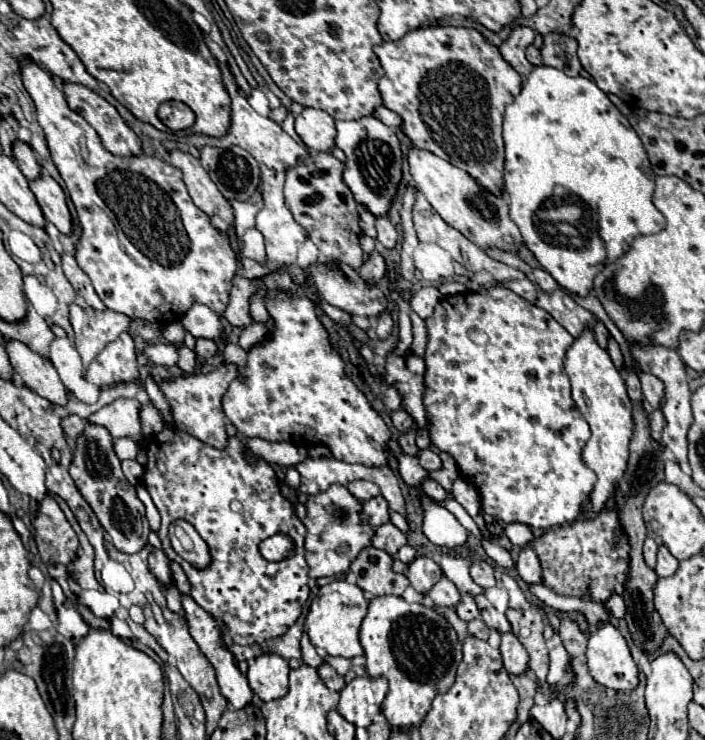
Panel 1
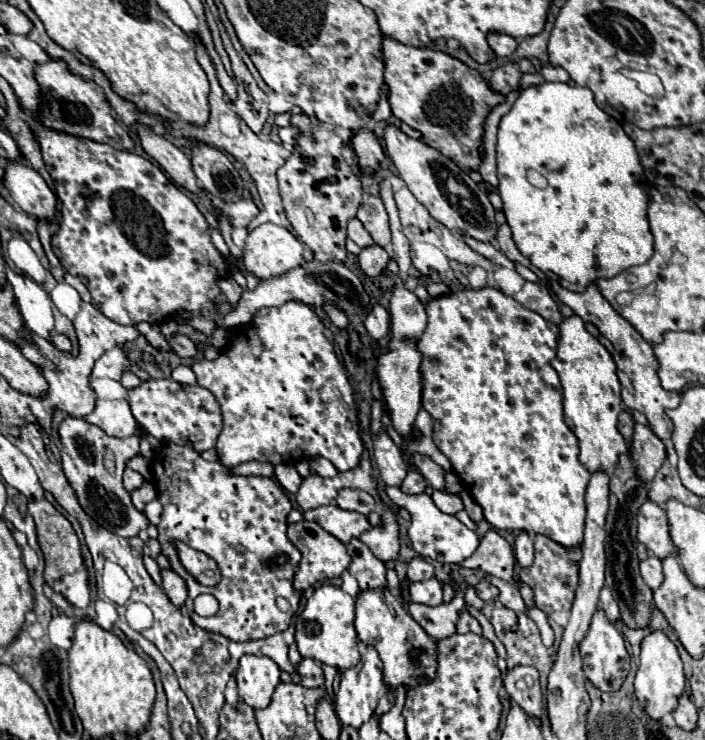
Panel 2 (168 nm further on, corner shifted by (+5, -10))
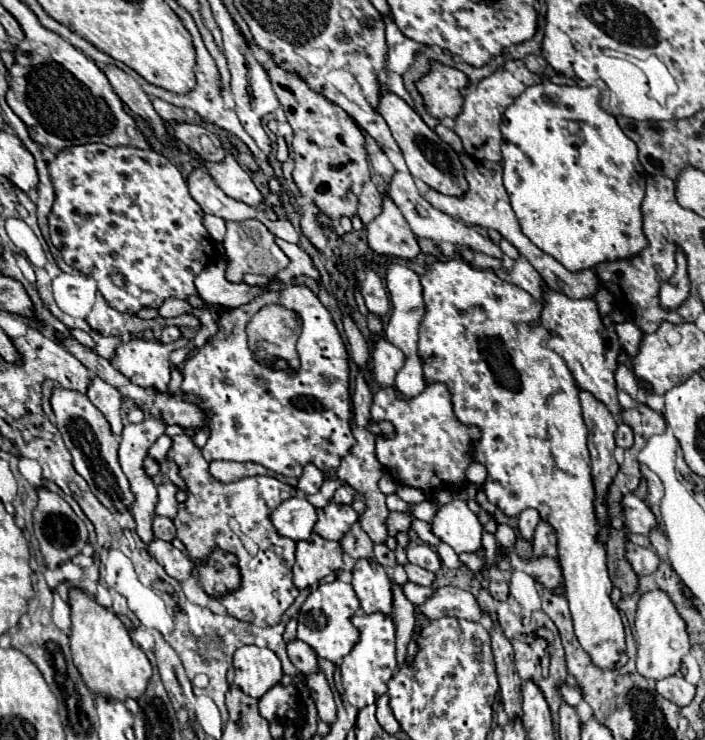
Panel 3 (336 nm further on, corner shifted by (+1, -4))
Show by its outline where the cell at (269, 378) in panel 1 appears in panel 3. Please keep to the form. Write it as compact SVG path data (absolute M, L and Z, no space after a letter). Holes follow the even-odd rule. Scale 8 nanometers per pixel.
M292 284L292 286L288 286L288 288L284 288L284 290L278 290L278 292L276 292L276 290L270 290L270 292L264 292L264 294L256 296L252 302L248 302L248 304L244 304L244 306L230 308L230 310L222 310L222 312L220 312L220 318L218 318L218 332L216 332L202 348L198 348L196 354L194 354L192 358L188 358L188 360L184 362L184 366L182 366L182 386L180 386L180 392L184 394L184 398L186 398L190 404L198 406L200 410L204 410L204 412L208 414L208 424L210 424L210 430L212 430L212 434L210 434L206 446L202 448L204 458L206 458L208 462L212 462L212 460L256 462L256 464L262 464L262 466L266 466L268 470L272 470L272 472L276 472L276 474L294 476L294 478L300 478L300 476L302 476L302 470L304 470L306 464L314 464L314 466L316 466L318 470L322 470L322 472L330 472L332 468L336 468L336 464L340 464L340 460L348 454L348 448L352 448L352 444L356 444L356 440L352 440L352 426L350 426L352 410L350 410L348 358L346 358L346 356L348 356L348 352L346 352L344 342L342 342L342 338L340 338L340 334L338 334L338 330L336 330L336 326L334 326L334 320L332 320L330 312L322 306L322 302L318 300L318 296L316 296L308 286L304 286L304 284ZM270 302L280 302L280 304L284 304L286 308L294 310L294 312L302 318L302 330L300 330L300 338L298 338L298 354L300 354L300 370L298 370L298 372L290 370L282 360L278 362L276 368L268 368L266 364L260 364L260 362L254 358L252 350L248 348L246 332L244 332L246 322L252 318L252 312L256 312L256 308L262 308L264 304L270 304Z

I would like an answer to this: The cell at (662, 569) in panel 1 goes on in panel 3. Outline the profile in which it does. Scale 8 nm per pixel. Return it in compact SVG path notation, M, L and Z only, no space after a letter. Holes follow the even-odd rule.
M630 540L626 542L626 558L636 574L652 574L660 564L660 558L650 548L640 548Z

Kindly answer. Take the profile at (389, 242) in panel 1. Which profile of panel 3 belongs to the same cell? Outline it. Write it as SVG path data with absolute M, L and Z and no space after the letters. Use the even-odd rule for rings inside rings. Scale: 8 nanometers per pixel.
M366 182L358 196L358 212L356 212L362 220L362 224L366 226L370 220L374 220L380 214L380 208L382 208L380 192L376 190L376 186L372 182Z

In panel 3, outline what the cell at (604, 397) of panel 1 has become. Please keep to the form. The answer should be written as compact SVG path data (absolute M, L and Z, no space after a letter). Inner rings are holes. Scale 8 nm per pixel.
M552 288L544 290L542 294L542 312L540 312L540 322L542 326L550 332L548 348L552 348L556 354L560 354L574 374L574 380L580 388L592 392L614 416L620 412L620 404L616 398L616 382L614 382L614 370L618 364L618 352L620 352L620 342L618 334L612 328L606 328L602 322L602 316L598 312L598 304L594 298L568 298L562 292L556 292Z

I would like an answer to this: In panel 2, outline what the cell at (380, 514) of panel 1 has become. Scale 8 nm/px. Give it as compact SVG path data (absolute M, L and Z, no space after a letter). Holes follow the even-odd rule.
M332 504L316 510L308 510L304 512L304 518L320 522L324 530L328 530L332 536L336 536L344 544L348 544L354 538L360 538L360 534L370 528L370 522L364 514L342 510L340 506L332 506Z

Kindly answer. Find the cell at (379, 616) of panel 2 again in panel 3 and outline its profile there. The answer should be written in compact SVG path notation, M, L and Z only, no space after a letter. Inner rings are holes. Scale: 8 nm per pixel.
M374 558L356 560L352 576L352 586L364 612L392 612L392 582Z

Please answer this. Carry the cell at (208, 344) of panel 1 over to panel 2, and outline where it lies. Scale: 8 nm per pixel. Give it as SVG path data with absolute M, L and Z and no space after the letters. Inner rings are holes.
M176 334L172 340L170 340L170 346L172 346L172 350L180 356L180 358L194 358L196 356L196 344L188 338L188 336L184 336L184 334Z

